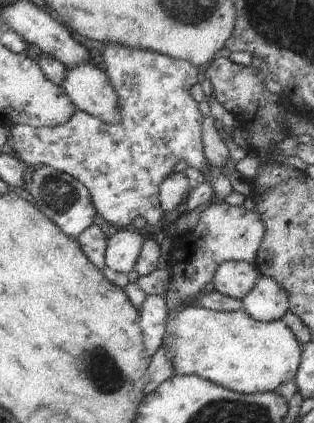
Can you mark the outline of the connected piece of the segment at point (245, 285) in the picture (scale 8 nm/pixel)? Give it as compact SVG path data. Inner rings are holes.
M226 261L220 263L214 271L212 286L220 294L241 300L254 286L259 272L244 261Z

